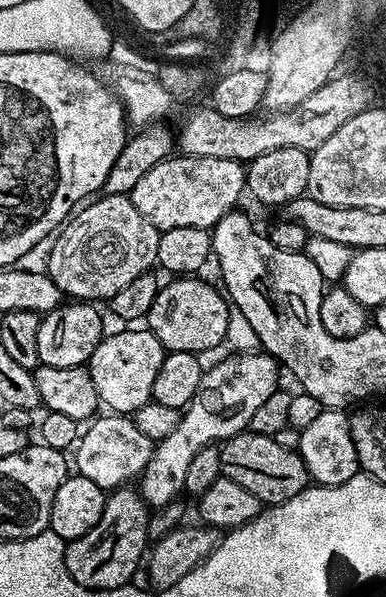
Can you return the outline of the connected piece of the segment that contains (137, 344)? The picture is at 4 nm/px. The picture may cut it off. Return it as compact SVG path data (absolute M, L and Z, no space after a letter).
M147 328L121 329L125 330L118 334L106 333L102 337L88 360L87 369L95 384L100 405L110 406L114 415L129 416L152 399L155 376L159 373L159 364L163 364L167 351Z

